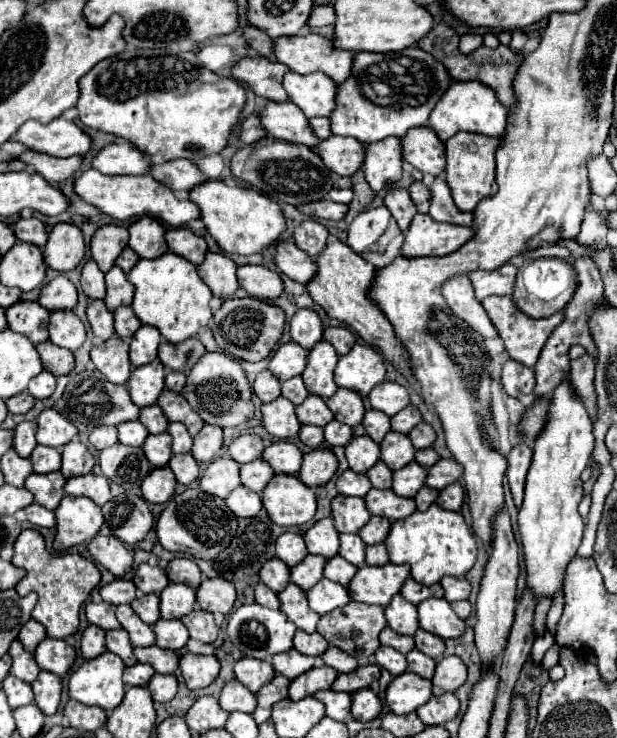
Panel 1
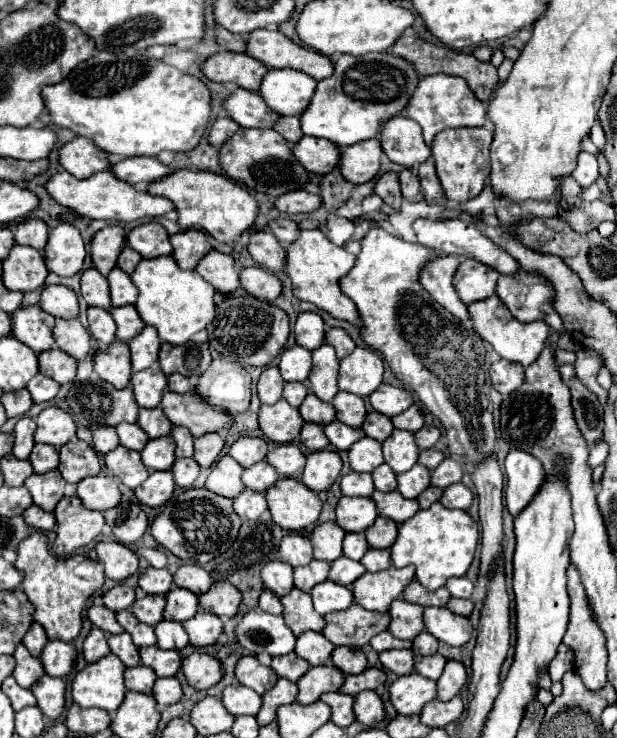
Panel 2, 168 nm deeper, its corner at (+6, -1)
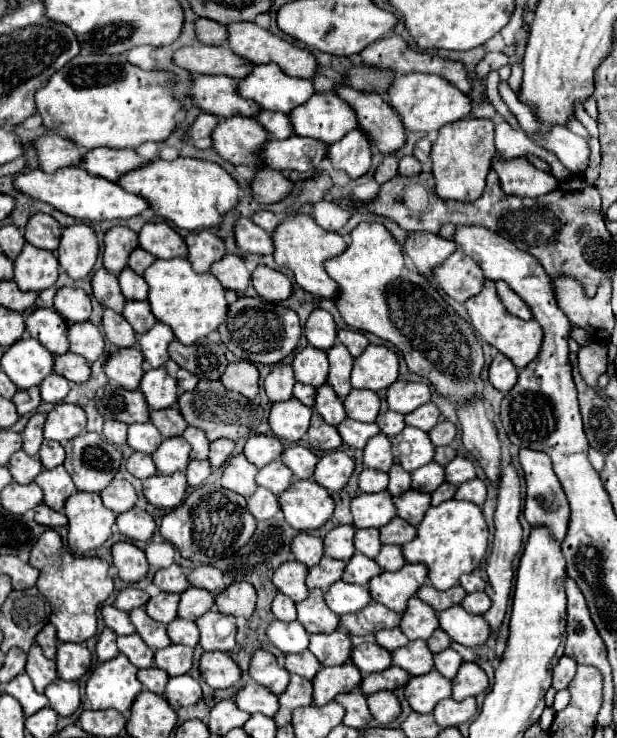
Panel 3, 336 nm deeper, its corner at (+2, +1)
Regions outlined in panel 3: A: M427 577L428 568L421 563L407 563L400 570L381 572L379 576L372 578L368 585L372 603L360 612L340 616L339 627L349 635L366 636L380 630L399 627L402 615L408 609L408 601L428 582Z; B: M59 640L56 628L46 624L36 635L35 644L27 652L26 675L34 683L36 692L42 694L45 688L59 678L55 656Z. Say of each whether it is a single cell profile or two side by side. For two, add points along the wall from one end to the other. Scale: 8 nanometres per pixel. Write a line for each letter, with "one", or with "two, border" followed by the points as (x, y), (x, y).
A: two, border (373, 601), (382, 603), (402, 614)
B: two, border (35, 644), (48, 658), (54, 659)

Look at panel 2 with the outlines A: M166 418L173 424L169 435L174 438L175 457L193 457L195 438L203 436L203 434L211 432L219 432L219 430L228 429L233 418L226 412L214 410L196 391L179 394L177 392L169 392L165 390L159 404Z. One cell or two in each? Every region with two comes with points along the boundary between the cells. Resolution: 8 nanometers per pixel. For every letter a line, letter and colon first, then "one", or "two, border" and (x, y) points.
A: two, border (173, 425), (183, 425), (194, 439)

